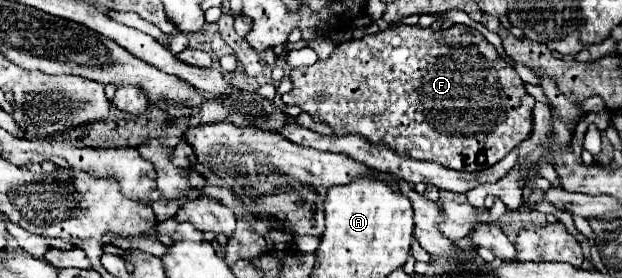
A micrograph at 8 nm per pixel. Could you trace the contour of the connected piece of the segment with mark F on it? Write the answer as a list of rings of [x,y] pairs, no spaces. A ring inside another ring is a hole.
[[[396,26],[392,30],[386,32],[378,32],[372,36],[364,36],[360,40],[348,40],[348,42],[340,42],[334,52],[326,58],[326,60],[318,60],[312,66],[302,66],[302,68],[294,68],[290,70],[290,80],[294,84],[294,88],[282,96],[286,106],[298,106],[302,112],[308,112],[310,116],[320,116],[338,136],[342,134],[360,134],[364,138],[368,138],[372,144],[388,144],[392,150],[396,150],[402,156],[410,156],[416,160],[424,160],[424,162],[438,162],[446,168],[452,170],[466,170],[466,172],[478,172],[484,168],[494,166],[496,162],[500,162],[510,150],[514,150],[522,140],[528,138],[528,132],[532,132],[532,108],[536,104],[536,100],[526,92],[520,76],[516,74],[514,68],[510,68],[494,50],[494,46],[490,42],[484,40],[484,36],[474,30],[474,28],[466,28],[466,26],[452,26],[446,32],[436,30],[432,32],[430,28],[422,30],[416,26]],[[318,94],[326,94],[324,102],[318,102],[316,96]]]

